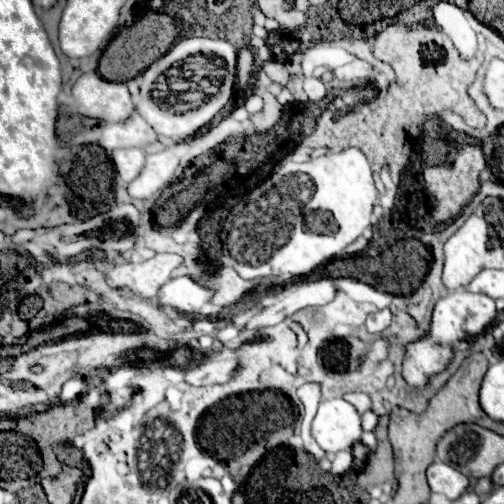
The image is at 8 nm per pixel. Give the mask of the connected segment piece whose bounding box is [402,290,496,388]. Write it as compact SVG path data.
M456 290L456 292L448 294L446 298L442 298L434 308L430 334L426 338L410 344L406 350L404 370L402 370L402 376L406 378L406 382L414 388L426 386L428 376L438 374L448 366L448 362L452 358L452 344L456 340L466 340L466 338L482 334L494 322L494 318L496 318L496 304L492 298L488 298L484 294Z

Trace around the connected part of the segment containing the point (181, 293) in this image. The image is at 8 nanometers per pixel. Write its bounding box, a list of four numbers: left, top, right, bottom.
[158,278,216,316]

